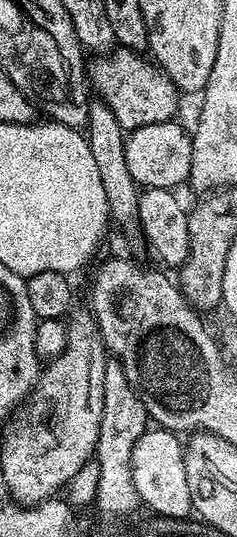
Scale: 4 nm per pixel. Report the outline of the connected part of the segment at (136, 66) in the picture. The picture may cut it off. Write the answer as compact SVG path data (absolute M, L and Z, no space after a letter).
M116 48L103 56L93 57L87 67L87 81L95 97L109 106L125 132L146 128L146 124L173 121L180 108L181 91L155 61L144 57L143 53L134 50Z

